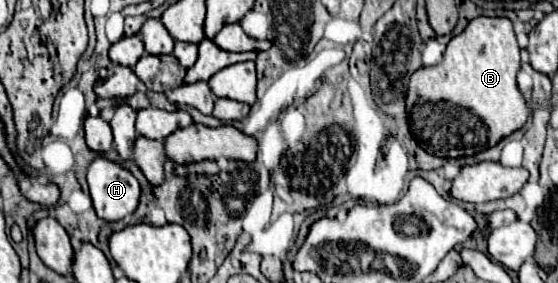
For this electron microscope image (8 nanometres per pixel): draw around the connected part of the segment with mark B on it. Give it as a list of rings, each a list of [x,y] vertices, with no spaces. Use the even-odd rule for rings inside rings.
[[[475,17],[463,33],[447,43],[443,59],[433,67],[417,69],[409,79],[407,113],[415,141],[437,157],[467,157],[493,147],[499,139],[521,129],[529,117],[529,107],[517,87],[519,45],[513,23],[507,17]]]

